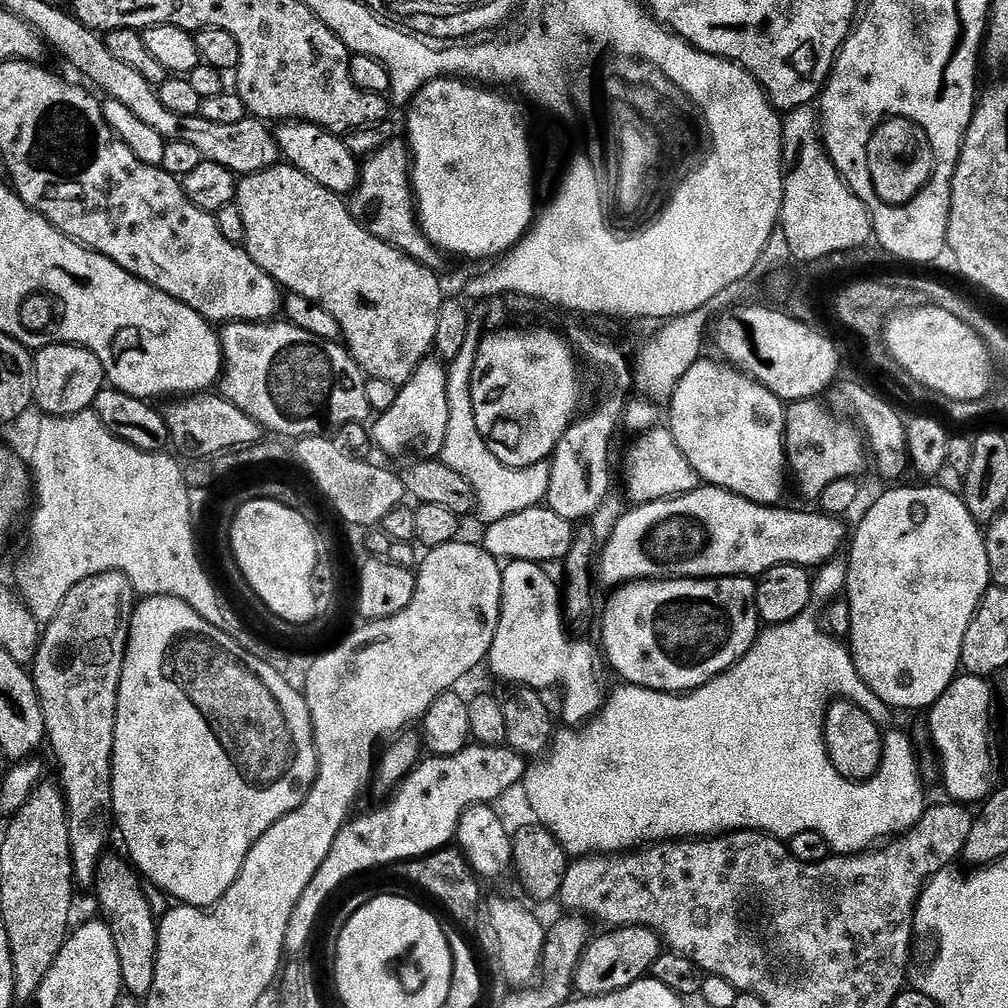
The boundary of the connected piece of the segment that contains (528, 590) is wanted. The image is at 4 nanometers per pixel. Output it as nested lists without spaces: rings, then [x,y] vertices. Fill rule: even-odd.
[[[509,560],[503,565],[502,571],[504,573],[504,593],[500,599],[500,621],[496,627],[496,633],[494,634],[494,642],[492,648],[488,652],[488,658],[486,661],[487,667],[492,667],[492,672],[500,680],[505,680],[506,683],[512,684],[511,686],[523,686],[525,688],[535,688],[537,690],[545,690],[544,688],[552,688],[555,684],[561,684],[564,687],[564,716],[569,720],[569,725],[580,726],[585,722],[592,719],[601,708],[604,707],[606,699],[606,691],[600,685],[600,672],[596,669],[596,652],[598,656],[598,648],[592,644],[587,644],[587,639],[576,638],[576,641],[572,641],[573,637],[570,635],[569,629],[564,622],[564,613],[562,611],[562,588],[559,583],[556,584],[548,577],[548,568],[543,563],[536,563],[534,561],[516,561]]]

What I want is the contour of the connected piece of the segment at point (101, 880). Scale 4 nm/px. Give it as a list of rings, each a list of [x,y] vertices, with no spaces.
[[[107,853],[98,862],[94,890],[102,913],[112,930],[115,945],[118,946],[119,962],[122,966],[125,989],[130,993],[137,988],[149,989],[154,982],[157,968],[157,930],[158,920],[140,884],[139,875],[125,857]]]

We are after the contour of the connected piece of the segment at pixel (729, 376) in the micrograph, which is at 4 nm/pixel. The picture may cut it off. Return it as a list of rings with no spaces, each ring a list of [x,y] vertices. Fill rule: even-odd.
[[[701,358],[690,367],[690,370],[687,370],[685,376],[678,382],[671,401],[667,405],[667,408],[669,407],[668,421],[666,421],[667,427],[671,431],[674,442],[678,442],[678,450],[682,450],[682,454],[686,454],[690,466],[700,475],[700,479],[705,485],[714,488],[725,488],[727,492],[738,494],[755,504],[779,505],[783,501],[780,499],[784,496],[784,480],[786,484],[786,453],[784,451],[784,414],[786,404],[776,397],[774,393],[771,393],[766,386],[760,385],[758,381],[745,375],[736,367],[729,366],[724,362],[718,363],[720,364],[715,364],[714,361],[707,360],[707,358]]]

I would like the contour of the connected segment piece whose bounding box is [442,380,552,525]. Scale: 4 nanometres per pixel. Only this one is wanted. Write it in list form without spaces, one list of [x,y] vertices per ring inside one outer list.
[[[448,380],[448,405],[450,422],[444,439],[442,459],[446,466],[450,466],[450,470],[454,470],[454,474],[462,474],[462,478],[470,482],[476,495],[478,516],[484,519],[483,523],[496,523],[499,519],[518,514],[519,511],[543,505],[548,498],[551,463],[543,460],[529,468],[511,468],[498,462],[476,425],[472,388],[464,388],[464,384],[456,384],[456,380]]]

